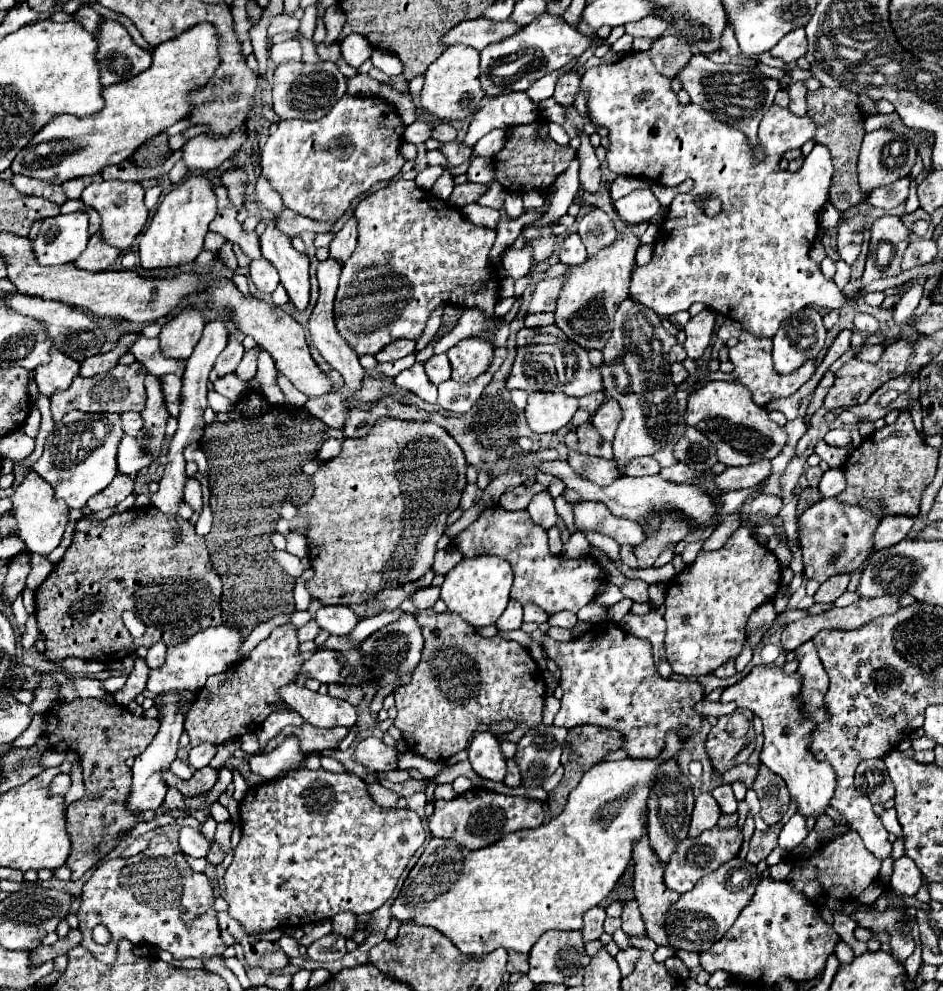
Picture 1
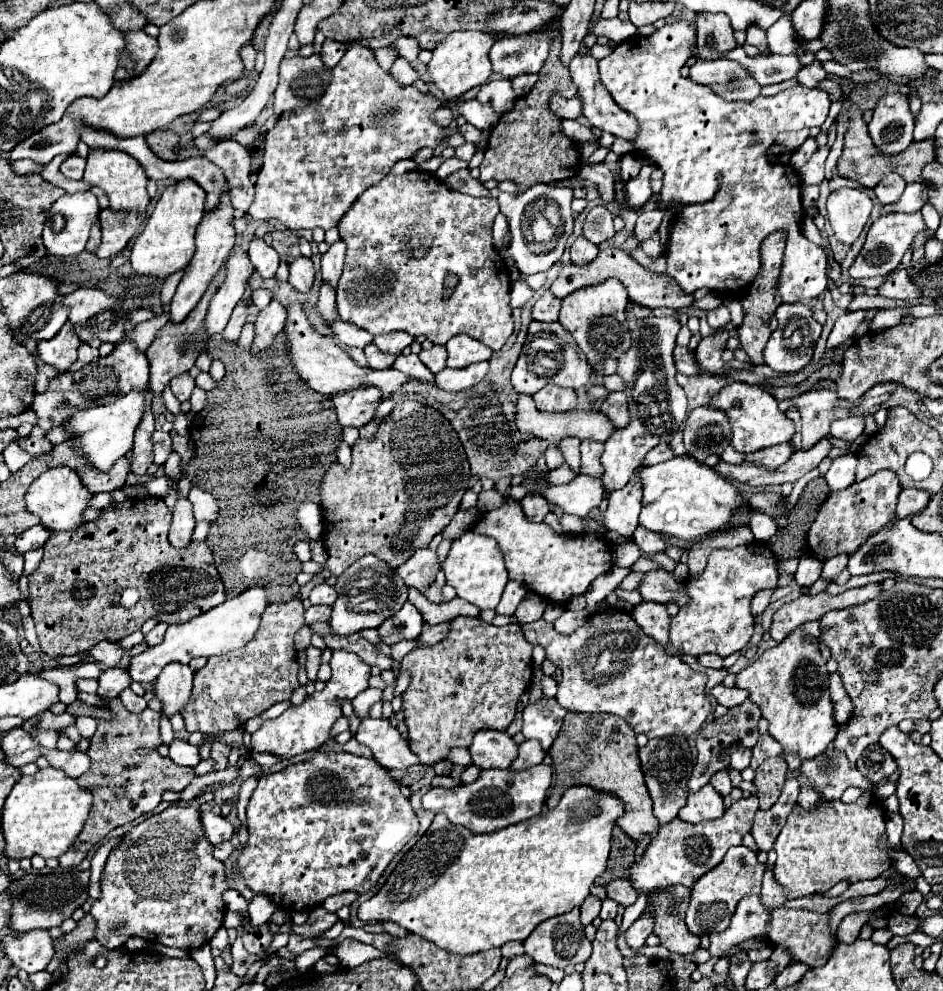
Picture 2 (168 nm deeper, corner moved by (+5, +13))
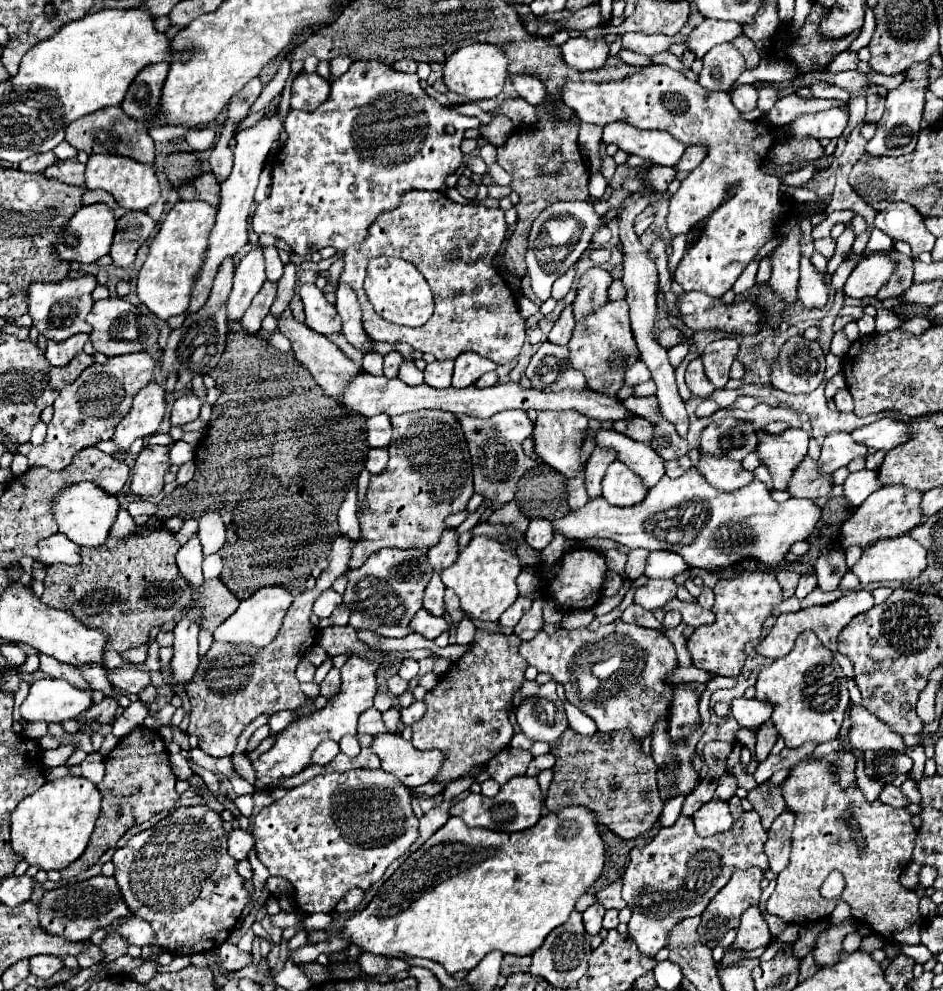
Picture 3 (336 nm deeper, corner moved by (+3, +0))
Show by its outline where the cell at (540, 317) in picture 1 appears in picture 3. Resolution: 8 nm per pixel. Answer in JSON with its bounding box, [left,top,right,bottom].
[548,307,576,345]

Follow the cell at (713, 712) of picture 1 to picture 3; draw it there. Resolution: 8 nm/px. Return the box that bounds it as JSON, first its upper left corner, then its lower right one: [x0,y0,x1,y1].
[730,699,772,729]

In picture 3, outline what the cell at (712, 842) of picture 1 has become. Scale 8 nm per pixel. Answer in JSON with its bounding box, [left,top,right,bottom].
[622,811,766,957]

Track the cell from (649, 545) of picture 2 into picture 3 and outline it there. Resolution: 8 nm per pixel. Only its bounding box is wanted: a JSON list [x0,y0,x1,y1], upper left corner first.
[644,551,690,579]

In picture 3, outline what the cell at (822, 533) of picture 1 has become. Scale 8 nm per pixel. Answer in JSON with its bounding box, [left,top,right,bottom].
[842,485,924,549]

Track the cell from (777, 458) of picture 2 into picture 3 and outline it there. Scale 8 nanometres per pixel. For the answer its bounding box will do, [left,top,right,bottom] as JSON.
[788,457,834,499]

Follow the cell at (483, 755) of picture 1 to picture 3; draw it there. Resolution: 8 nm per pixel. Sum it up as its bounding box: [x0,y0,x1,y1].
[486,749,532,785]

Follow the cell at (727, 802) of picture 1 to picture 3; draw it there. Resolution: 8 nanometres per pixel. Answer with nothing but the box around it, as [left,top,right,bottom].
[716,773,738,801]

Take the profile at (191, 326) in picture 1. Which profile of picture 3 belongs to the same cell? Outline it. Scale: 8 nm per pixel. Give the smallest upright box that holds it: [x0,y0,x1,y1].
[188,113,284,313]

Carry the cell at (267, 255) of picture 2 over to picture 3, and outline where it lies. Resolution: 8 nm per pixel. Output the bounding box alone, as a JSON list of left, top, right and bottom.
[264,247,284,281]

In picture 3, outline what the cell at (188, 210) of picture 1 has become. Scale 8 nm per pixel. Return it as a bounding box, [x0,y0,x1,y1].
[136,201,216,319]

